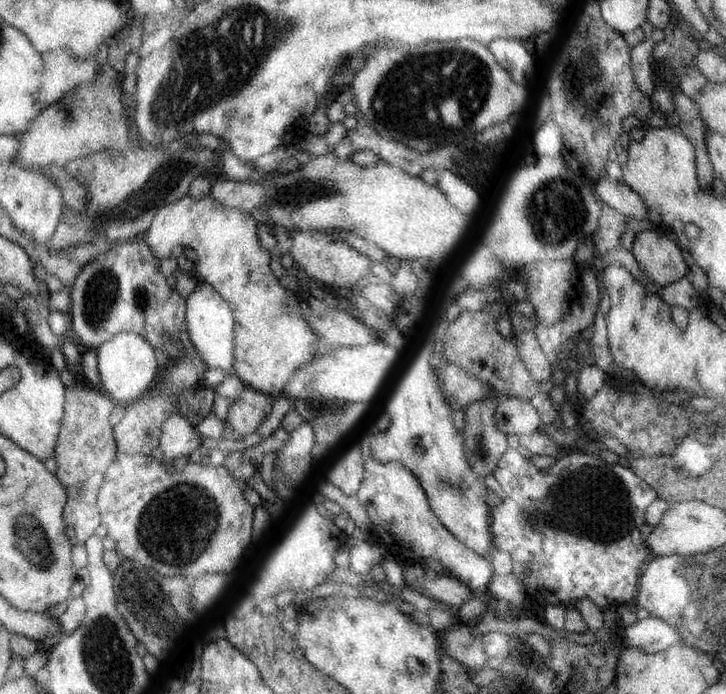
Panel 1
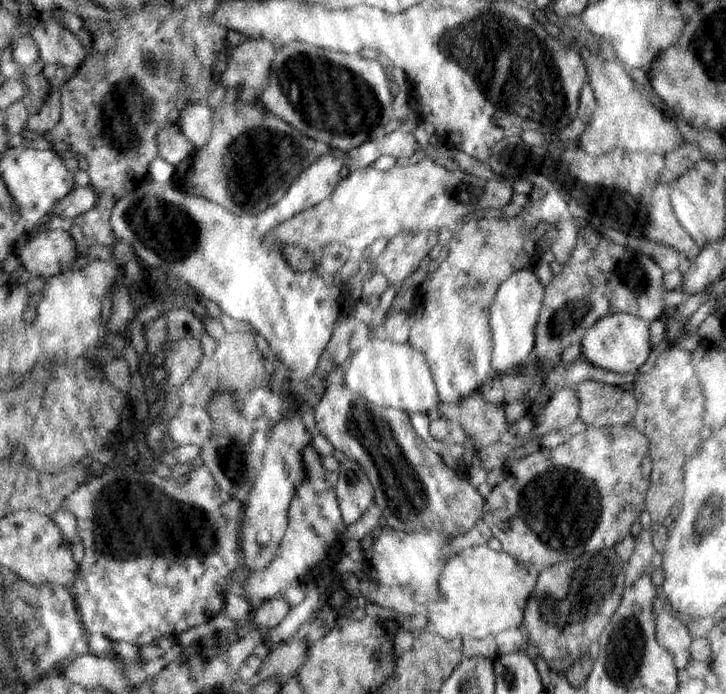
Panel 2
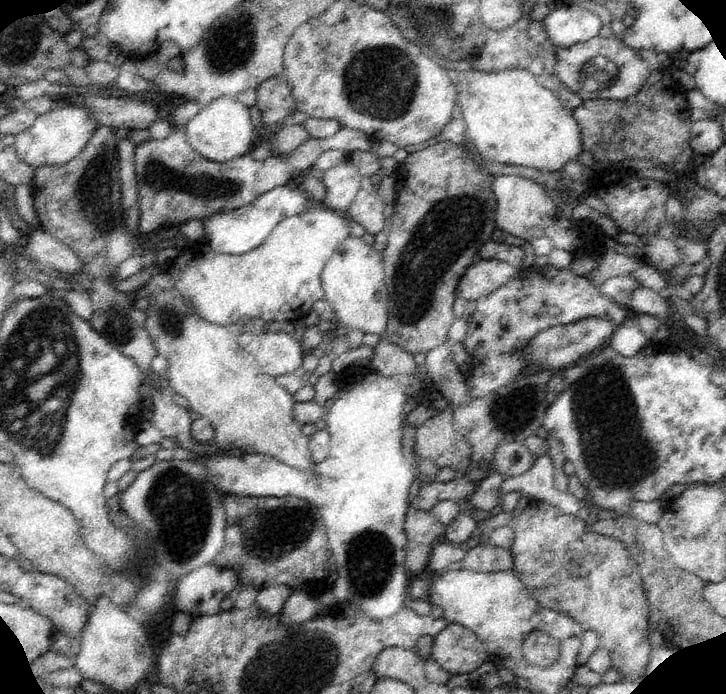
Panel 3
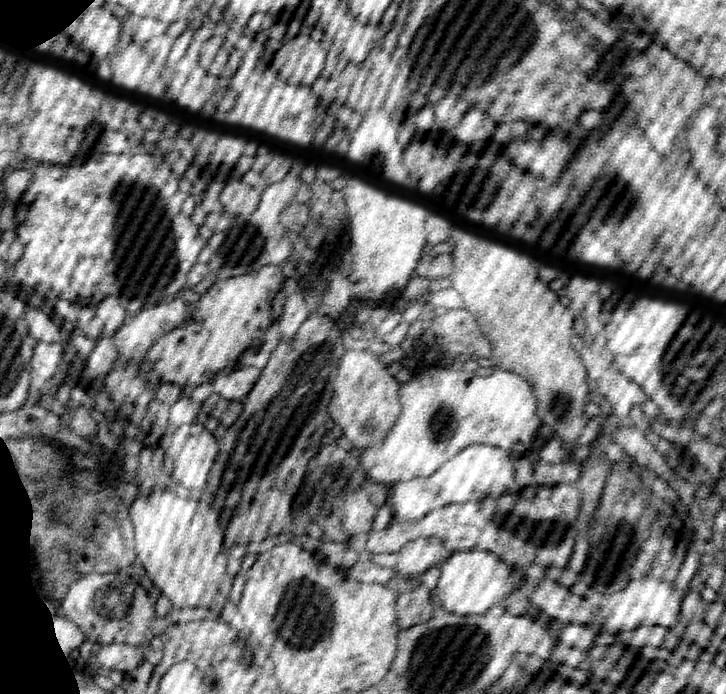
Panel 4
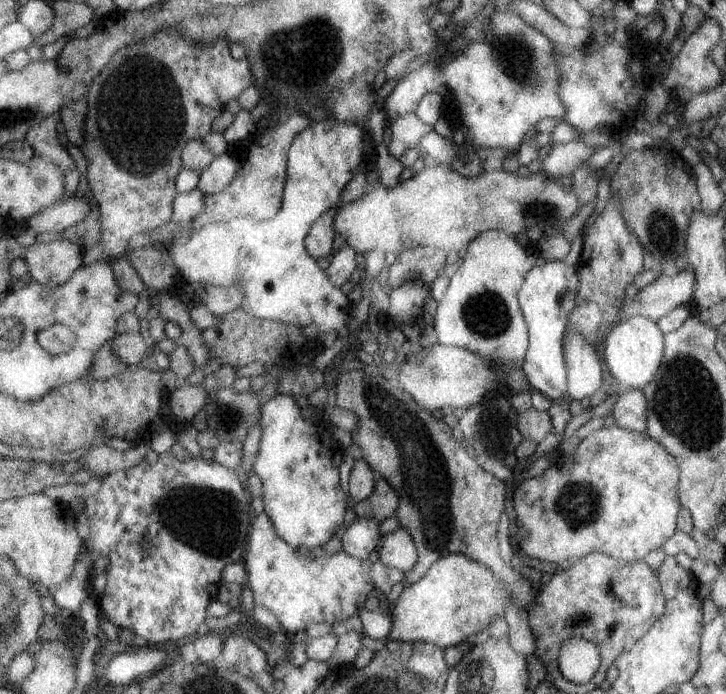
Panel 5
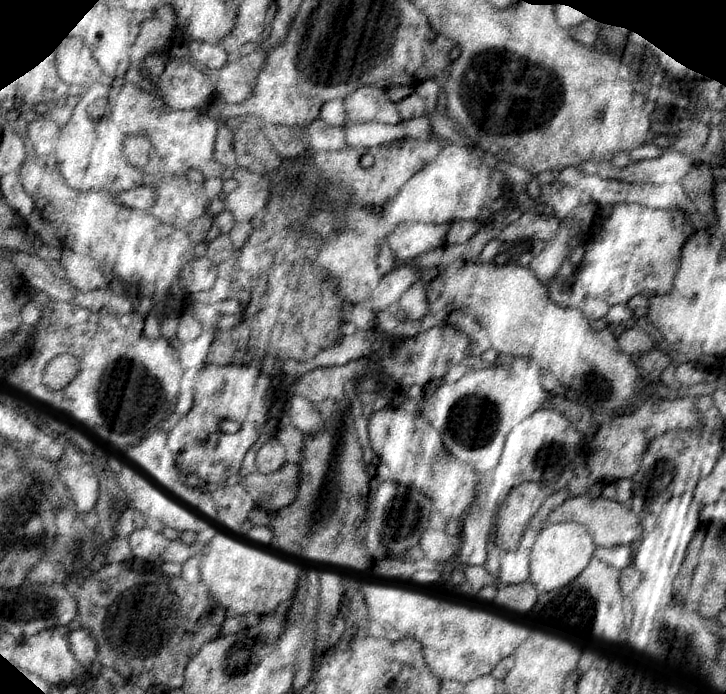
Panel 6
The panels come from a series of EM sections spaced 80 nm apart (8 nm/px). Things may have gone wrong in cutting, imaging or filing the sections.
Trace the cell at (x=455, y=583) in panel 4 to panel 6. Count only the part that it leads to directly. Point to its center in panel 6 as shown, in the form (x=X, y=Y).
(x=558, y=554)

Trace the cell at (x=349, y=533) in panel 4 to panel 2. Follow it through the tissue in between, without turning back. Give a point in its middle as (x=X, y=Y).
(x=484, y=425)

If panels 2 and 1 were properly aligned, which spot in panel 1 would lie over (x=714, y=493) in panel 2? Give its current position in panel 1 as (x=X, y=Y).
(x=26, y=519)

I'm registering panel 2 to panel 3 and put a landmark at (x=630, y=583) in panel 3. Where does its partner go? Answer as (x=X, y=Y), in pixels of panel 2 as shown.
(x=19, y=462)

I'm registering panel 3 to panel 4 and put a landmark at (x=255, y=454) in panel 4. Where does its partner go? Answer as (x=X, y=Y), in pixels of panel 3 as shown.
(x=451, y=212)

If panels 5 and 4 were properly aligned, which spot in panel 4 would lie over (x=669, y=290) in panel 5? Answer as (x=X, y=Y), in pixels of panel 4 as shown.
(x=554, y=597)

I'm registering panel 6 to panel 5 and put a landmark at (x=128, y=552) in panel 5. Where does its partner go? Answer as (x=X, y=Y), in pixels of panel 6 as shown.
(x=43, y=366)

